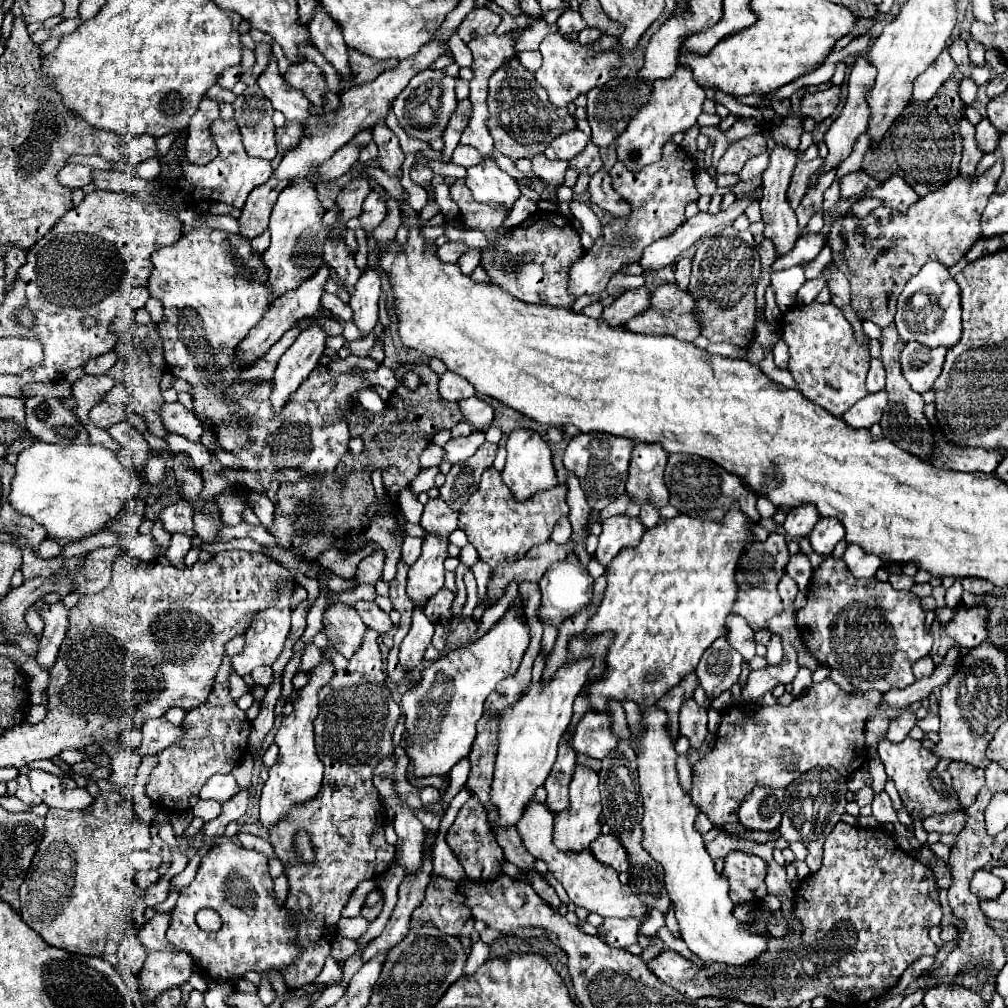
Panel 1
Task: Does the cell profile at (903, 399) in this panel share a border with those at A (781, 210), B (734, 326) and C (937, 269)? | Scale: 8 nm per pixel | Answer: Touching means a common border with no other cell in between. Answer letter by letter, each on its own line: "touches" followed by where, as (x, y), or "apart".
A: apart
B: apart
C: touches (898, 332)

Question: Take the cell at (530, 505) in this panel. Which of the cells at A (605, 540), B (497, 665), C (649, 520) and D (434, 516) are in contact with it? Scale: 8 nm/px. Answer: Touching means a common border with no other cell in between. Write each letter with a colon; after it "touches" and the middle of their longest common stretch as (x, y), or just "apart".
A: apart
B: apart
C: apart
D: touches (458, 519)

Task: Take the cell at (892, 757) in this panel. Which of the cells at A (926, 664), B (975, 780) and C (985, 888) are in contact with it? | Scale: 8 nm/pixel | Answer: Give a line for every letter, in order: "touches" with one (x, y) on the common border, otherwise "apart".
A: apart
B: touches (952, 785)
C: apart

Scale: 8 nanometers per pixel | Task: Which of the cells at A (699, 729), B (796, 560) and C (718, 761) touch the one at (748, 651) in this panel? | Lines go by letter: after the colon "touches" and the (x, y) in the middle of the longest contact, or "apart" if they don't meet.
A: apart
B: apart
C: apart

